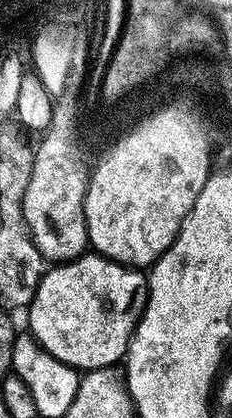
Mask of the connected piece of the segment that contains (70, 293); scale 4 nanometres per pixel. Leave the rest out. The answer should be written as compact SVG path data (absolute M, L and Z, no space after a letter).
M85 252L79 258L45 269L32 303L26 307L27 329L37 344L50 352L50 356L62 360L67 366L76 367L77 371L87 372L103 366L115 367L127 355L132 334L136 331L136 325L147 304L148 279L143 269L123 266L120 262L104 258L95 252Z

